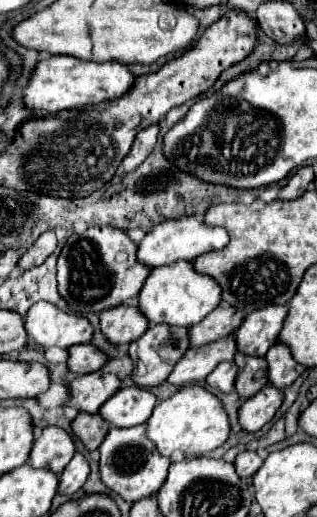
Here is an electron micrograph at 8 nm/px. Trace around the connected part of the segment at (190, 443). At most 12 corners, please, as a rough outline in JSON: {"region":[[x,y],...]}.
{"region":[[197,384],[157,404],[147,436],[163,456],[205,456],[231,424]]}

